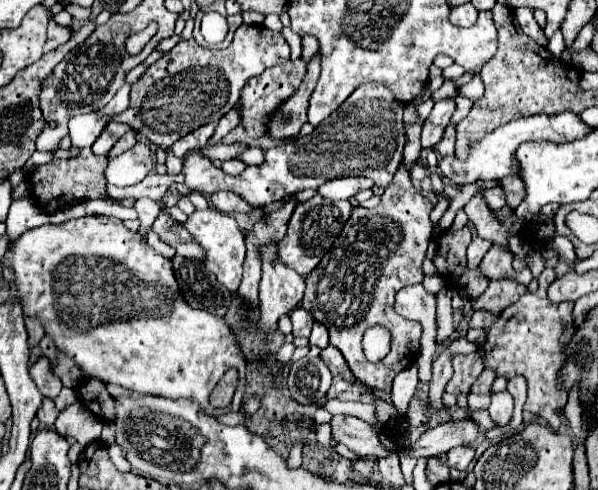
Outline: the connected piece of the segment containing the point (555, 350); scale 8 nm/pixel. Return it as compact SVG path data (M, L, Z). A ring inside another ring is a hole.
M545 269L539 277L539 289L535 293L525 293L515 305L511 305L509 309L505 309L499 319L489 327L489 329L469 329L467 331L467 341L471 343L477 343L477 353L479 357L483 359L483 365L485 369L493 369L497 377L505 377L505 379L511 379L515 375L521 375L527 379L527 399L525 401L523 411L531 413L531 415L539 415L543 417L551 427L557 425L559 429L559 423L561 423L561 413L563 413L563 407L567 403L567 393L565 391L559 391L557 389L557 373L563 365L563 349L565 345L569 343L569 339L573 337L575 333L575 327L573 327L573 319L571 319L571 309L573 309L573 303L559 303L559 305L553 305L549 299L547 299L547 287L555 281L555 273L553 269Z

